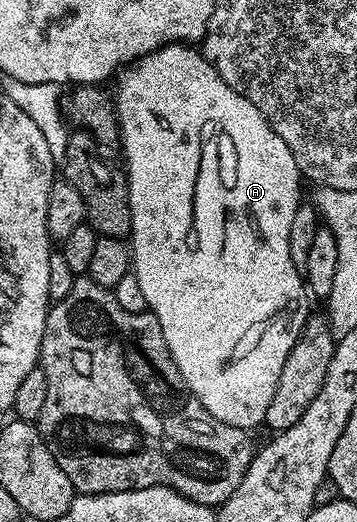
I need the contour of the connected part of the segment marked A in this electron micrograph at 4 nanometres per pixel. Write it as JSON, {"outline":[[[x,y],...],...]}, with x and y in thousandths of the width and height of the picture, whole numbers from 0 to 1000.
{"outline":[[[476,80],[381,123],[342,132],[325,157],[322,216],[333,236],[333,282],[350,293],[345,326],[356,335],[373,431],[367,521],[389,536],[389,554],[401,557],[409,588],[445,613],[457,644],[468,651],[468,667],[513,728],[529,738],[529,747],[557,766],[563,784],[625,812],[706,826],[709,816],[728,818],[739,810],[748,774],[759,774],[759,759],[770,759],[770,736],[782,736],[782,713],[793,713],[793,697],[815,667],[826,667],[826,651],[838,651],[854,615],[871,600],[868,565],[852,554],[818,563],[821,548],[840,550],[849,540],[846,519],[815,498],[810,473],[815,421],[826,421],[826,406],[849,387],[846,330],[826,314],[826,299],[815,299],[815,284],[793,276],[793,261],[782,261],[782,253],[759,245],[737,215],[725,215],[725,207],[714,207],[714,199],[692,192],[692,184],[658,176],[658,169],[647,169],[647,161],[636,161],[636,153],[613,146],[613,138],[571,102],[538,86]]]}

